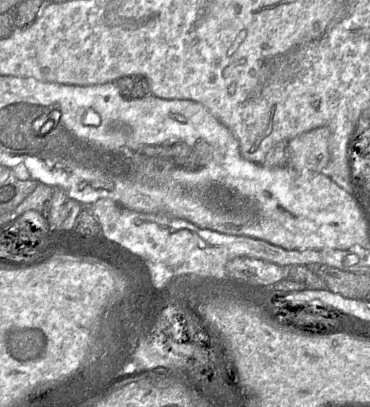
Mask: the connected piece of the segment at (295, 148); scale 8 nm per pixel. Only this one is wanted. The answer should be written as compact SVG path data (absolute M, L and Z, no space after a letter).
M319 127L288 142L288 167L321 172L329 161L330 130Z

